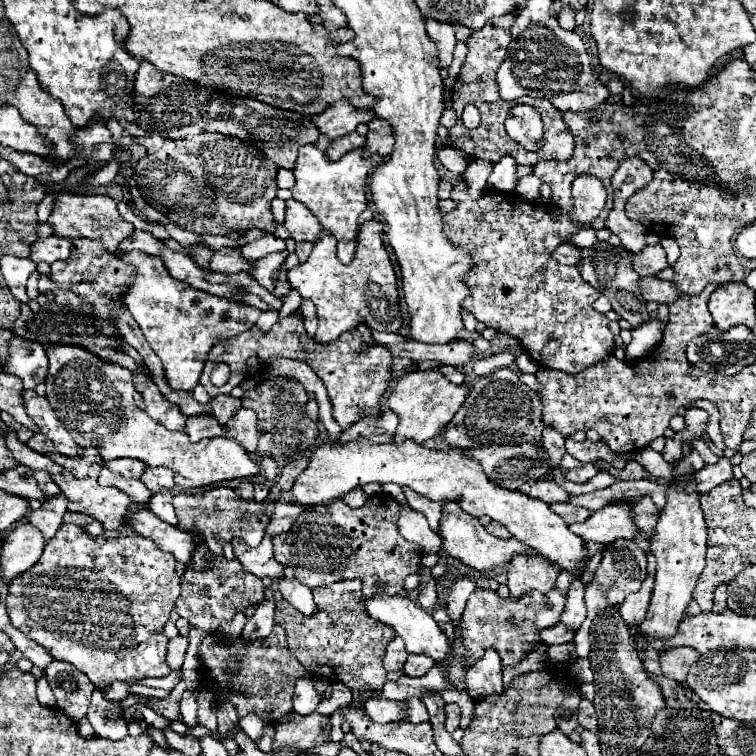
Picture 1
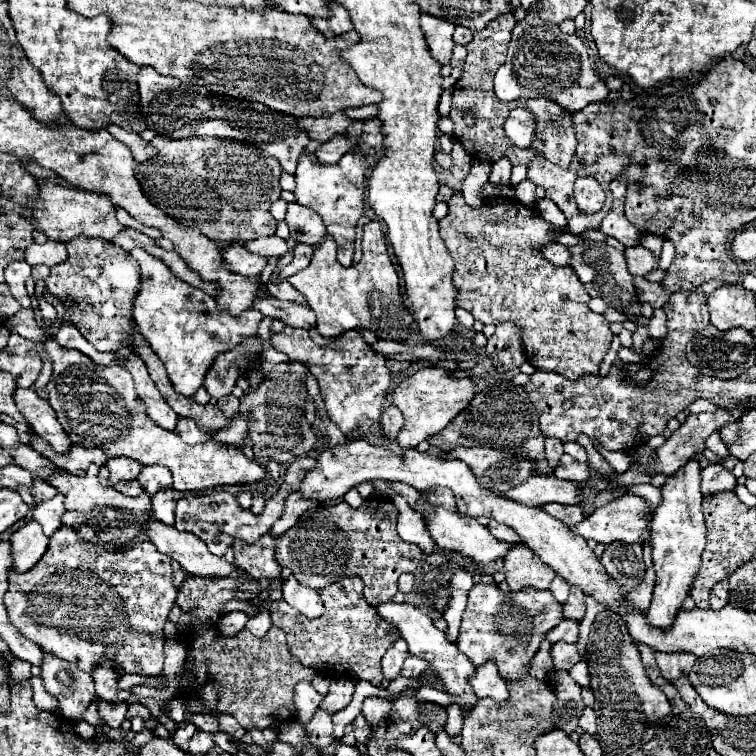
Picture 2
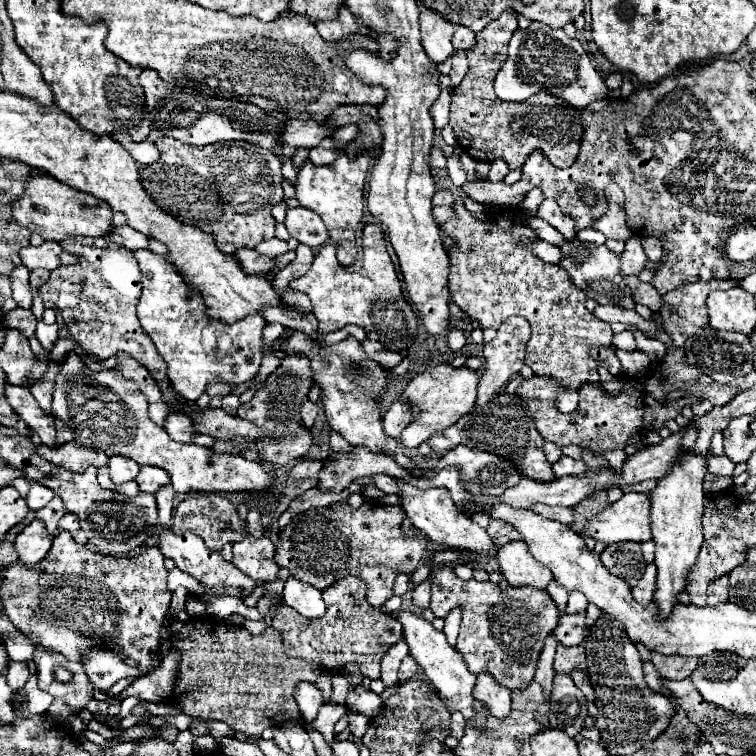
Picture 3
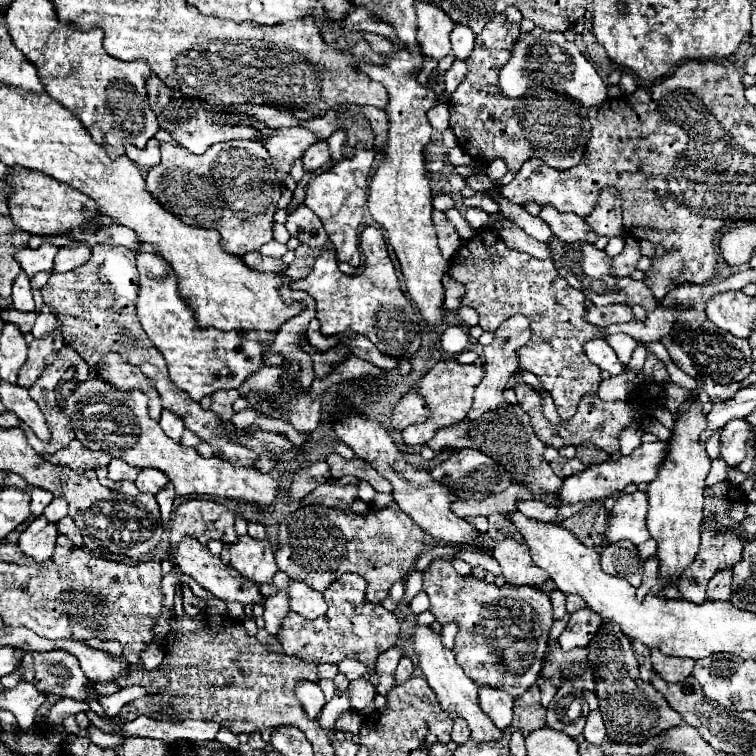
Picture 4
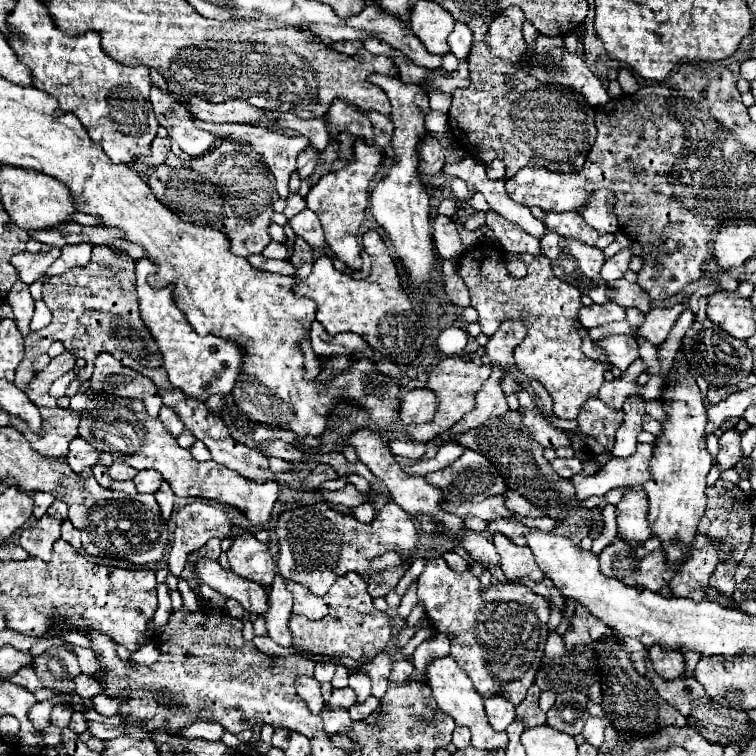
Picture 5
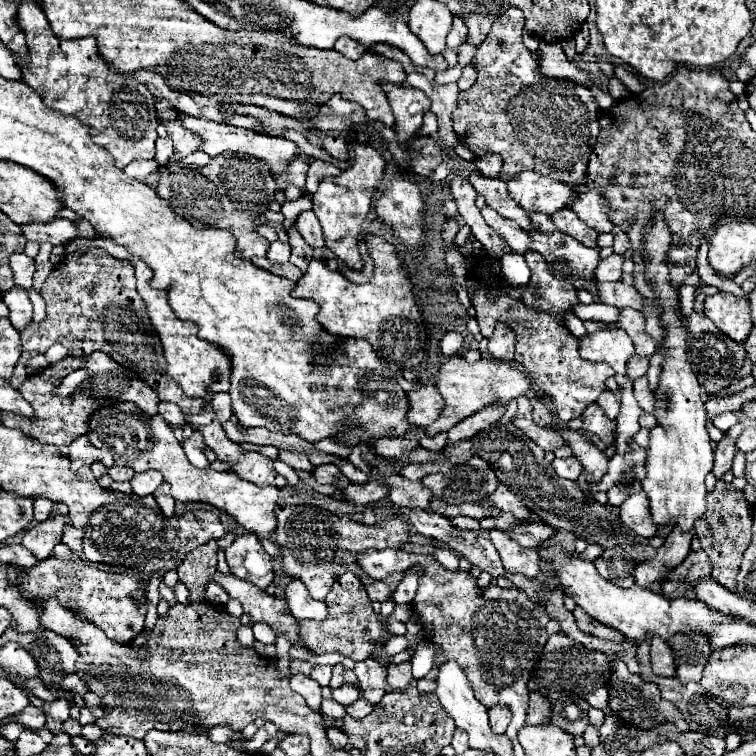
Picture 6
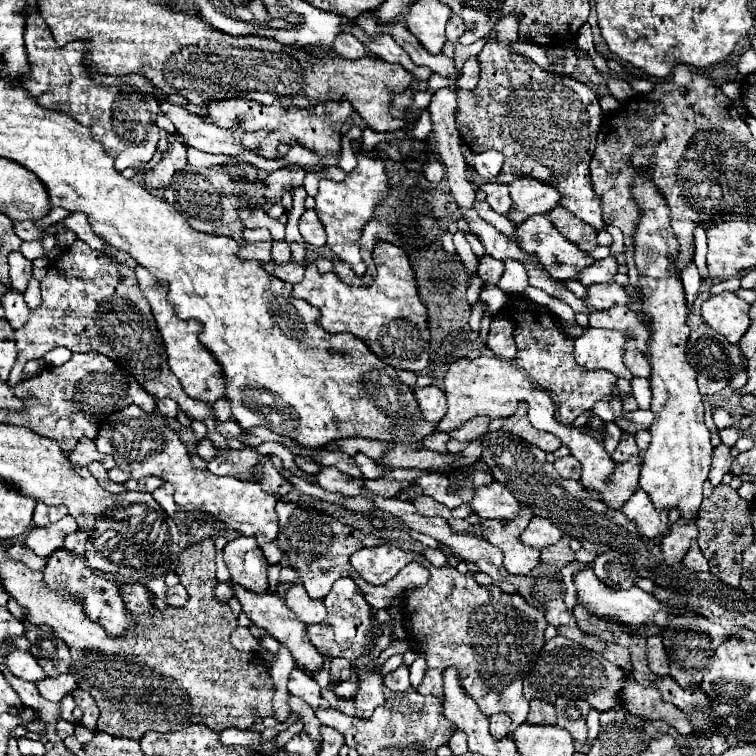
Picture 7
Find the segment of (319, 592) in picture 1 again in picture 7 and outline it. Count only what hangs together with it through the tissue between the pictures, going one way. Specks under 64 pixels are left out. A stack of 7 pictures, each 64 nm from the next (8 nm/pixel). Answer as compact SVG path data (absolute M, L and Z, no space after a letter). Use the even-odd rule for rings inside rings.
M340 578L334 582L332 590L326 596L326 608L328 616L320 624L308 626L308 638L316 646L316 650L324 656L342 656L348 660L354 660L366 652L366 646L370 646L374 638L374 626L372 626L372 612L368 602L364 600L358 586L352 582L352 578Z

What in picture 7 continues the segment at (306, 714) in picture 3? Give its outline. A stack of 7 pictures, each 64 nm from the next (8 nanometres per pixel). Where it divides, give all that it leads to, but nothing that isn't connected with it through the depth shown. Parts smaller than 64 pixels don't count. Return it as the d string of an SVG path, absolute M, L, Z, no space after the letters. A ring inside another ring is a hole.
M298 668L292 670L292 694L304 698L312 708L320 704L320 686L312 676L308 676Z

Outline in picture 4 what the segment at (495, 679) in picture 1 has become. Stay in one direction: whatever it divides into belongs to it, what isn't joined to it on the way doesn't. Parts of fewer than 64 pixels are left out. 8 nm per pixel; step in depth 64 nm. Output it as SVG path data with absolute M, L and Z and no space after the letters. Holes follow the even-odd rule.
M482 686L478 698L480 698L480 706L482 706L484 714L494 722L496 728L504 730L506 726L510 726L514 700L512 700L512 696L508 696L508 692L502 692L502 690L490 688L490 686Z

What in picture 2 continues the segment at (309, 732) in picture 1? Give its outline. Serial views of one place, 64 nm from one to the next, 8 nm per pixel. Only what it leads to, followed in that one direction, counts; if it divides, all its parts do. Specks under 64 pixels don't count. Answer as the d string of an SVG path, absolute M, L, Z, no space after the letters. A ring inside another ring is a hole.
M318 710L314 714L314 720L304 724L308 730L308 740L316 748L326 748L334 742L334 730L332 730L332 712Z

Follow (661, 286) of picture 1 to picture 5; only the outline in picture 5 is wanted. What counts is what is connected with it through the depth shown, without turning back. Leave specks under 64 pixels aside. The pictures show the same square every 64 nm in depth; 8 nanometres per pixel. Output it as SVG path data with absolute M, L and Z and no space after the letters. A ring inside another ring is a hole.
M624 278L608 284L608 298L622 308L634 306L644 314L650 310L650 296L638 284L630 284Z

